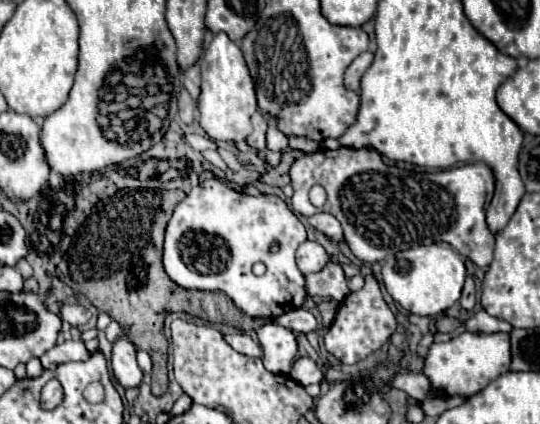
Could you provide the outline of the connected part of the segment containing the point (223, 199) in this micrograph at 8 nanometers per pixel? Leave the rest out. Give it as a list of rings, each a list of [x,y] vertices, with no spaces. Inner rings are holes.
[[[211,178],[195,186],[185,200],[177,204],[173,216],[165,230],[165,250],[163,264],[169,278],[181,288],[195,290],[221,290],[225,292],[247,316],[259,318],[277,318],[287,310],[299,308],[307,296],[305,292],[305,276],[299,272],[295,262],[295,250],[299,244],[307,240],[305,226],[291,212],[291,208],[279,198],[271,194],[247,196],[233,190],[219,178]],[[271,244],[277,244],[277,250],[271,250]],[[255,262],[263,262],[267,272],[259,278],[251,272]]]

